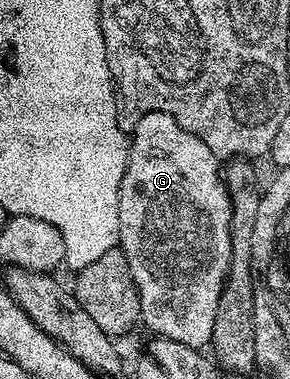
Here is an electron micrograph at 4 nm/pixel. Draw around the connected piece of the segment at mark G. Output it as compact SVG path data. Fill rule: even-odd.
M164 110L149 112L135 125L135 129L130 135L127 167L121 176L117 208L119 209L117 246L123 251L125 260L129 264L131 279L137 288L139 317L142 325L147 325L152 330L150 332L152 335L175 340L177 344L189 344L196 348L206 347L211 341L213 320L217 316L217 300L221 298L223 281L227 279L227 269L231 263L231 197L227 195L227 186L223 183L220 159L211 151L209 144L205 144L205 140L193 136L193 132L185 132L185 128L181 128L181 124L177 124L177 120L172 114L166 114Z

